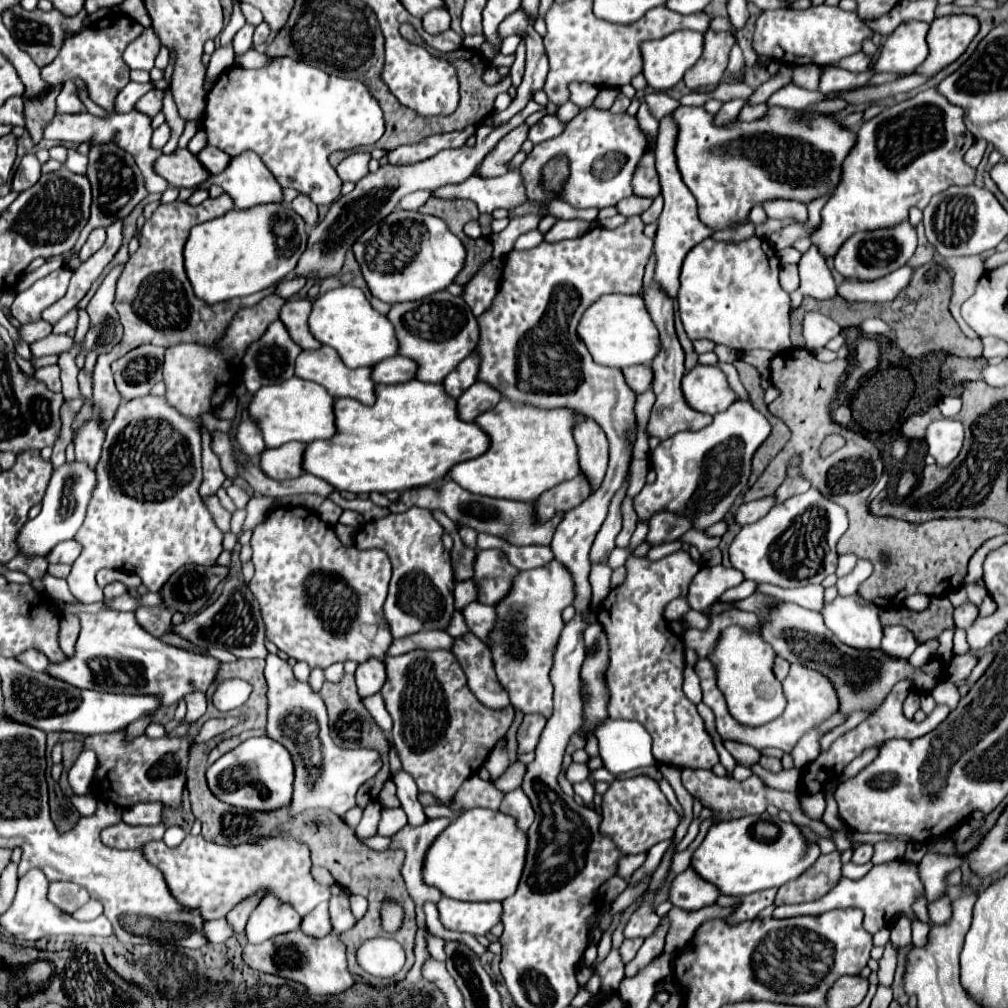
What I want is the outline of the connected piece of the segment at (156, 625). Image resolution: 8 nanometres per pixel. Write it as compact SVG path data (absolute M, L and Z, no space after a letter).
M139 605L135 611L135 619L139 621L139 625L151 633L153 637L159 637L161 633L171 629L171 613L167 607L145 607Z

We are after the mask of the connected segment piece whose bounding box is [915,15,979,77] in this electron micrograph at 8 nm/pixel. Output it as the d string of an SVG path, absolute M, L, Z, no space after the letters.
M947 15L933 19L927 33L929 55L923 65L915 69L915 73L925 77L937 75L967 49L977 31L979 21L971 15Z

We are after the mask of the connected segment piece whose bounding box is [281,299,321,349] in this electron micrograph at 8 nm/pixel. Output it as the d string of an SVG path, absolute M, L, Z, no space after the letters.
M291 299L281 309L281 321L289 329L293 341L297 341L303 349L319 349L321 343L311 337L311 329L307 325L307 317L311 313L311 301L307 299Z

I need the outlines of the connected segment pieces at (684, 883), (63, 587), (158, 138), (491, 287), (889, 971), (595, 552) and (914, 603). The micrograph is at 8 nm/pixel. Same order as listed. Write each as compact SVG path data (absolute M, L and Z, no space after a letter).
M687 867L681 875L675 877L671 885L671 895L669 901L675 907L687 909L687 911L697 911L701 907L713 905L719 899L719 889L703 881L691 867Z
M45 575L43 583L45 583L45 589L47 589L47 593L49 593L51 597L55 597L55 599L63 599L63 601L69 603L69 599L71 599L71 591L69 591L65 579L55 579L55 577L51 577L51 575Z
M163 123L159 129L153 131L151 147L155 147L155 149L163 149L163 145L169 141L169 135L171 135L171 129L167 127L167 123Z
M491 259L467 283L467 289L465 289L463 297L465 297L465 301L471 307L475 317L481 317L491 307L491 303L493 303L493 299L497 295L497 289L499 289L501 271L503 271L503 263L499 259Z
M887 945L883 957L879 959L879 971L877 971L879 983L881 985L891 985L895 969L897 969L897 953L895 953L895 949L891 945Z
M627 481L619 489L619 493L613 497L609 513L607 513L607 519L605 519L605 523L601 525L601 529L599 529L597 537L595 537L595 543L593 543L591 553L589 553L591 563L607 563L609 553L615 549L615 537L621 531L621 511L619 511L619 505L621 505L621 501L625 497L625 491L627 491Z
M925 593L909 595L909 597L905 599L905 605L907 605L909 609L913 609L913 611L923 611L923 609L927 609L927 605L929 605L929 595L925 595Z

